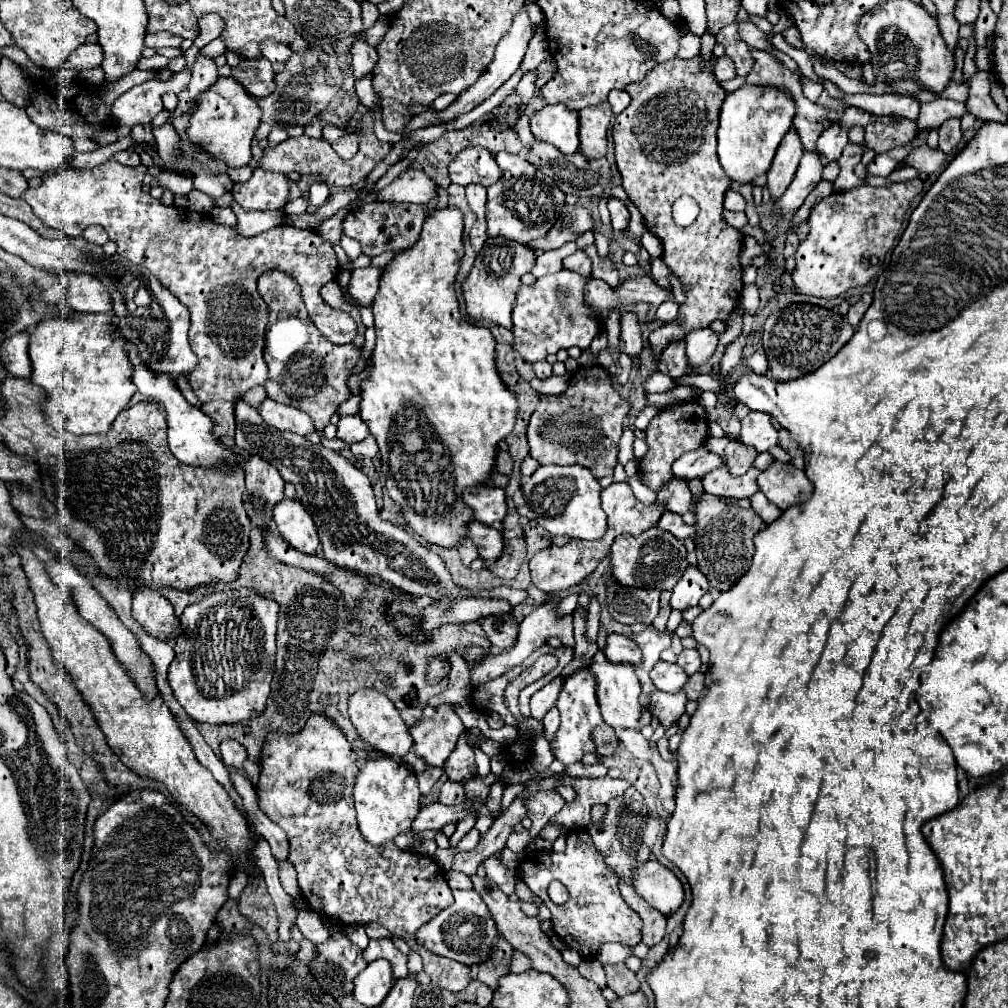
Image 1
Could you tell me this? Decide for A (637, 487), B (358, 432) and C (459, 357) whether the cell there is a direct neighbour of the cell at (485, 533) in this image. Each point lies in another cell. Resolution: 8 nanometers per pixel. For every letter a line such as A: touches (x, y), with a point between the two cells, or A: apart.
A: apart
B: apart
C: touches (466, 528)

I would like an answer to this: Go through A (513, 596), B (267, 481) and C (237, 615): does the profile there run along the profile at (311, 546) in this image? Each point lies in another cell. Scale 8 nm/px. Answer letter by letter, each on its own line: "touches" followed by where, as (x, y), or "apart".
A: touches (312, 522)
B: touches (275, 506)
C: apart

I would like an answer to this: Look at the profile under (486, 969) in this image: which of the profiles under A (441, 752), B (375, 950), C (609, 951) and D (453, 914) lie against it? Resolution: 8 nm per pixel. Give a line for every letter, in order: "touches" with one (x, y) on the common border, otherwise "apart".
A: apart
B: apart
C: apart
D: touches (490, 952)

